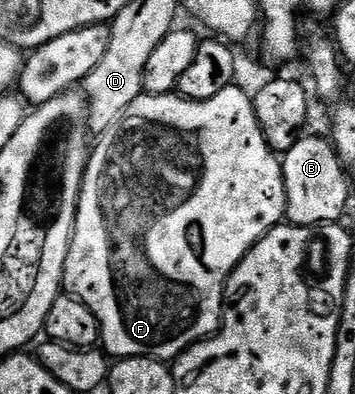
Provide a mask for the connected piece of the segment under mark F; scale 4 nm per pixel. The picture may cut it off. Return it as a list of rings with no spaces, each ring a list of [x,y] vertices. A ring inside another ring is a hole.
[[[237,84],[229,85],[224,91],[220,91],[220,95],[212,95],[212,99],[203,101],[190,101],[181,95],[137,97],[128,107],[128,111],[124,111],[119,121],[101,134],[93,146],[90,162],[86,164],[74,234],[70,240],[68,259],[64,263],[62,284],[69,296],[83,301],[88,311],[96,315],[102,332],[101,348],[111,358],[155,357],[158,361],[170,363],[191,345],[217,334],[222,324],[226,280],[232,275],[240,259],[248,255],[251,247],[266,232],[283,224],[286,215],[286,192],[282,178],[282,162],[268,147],[264,131],[260,131],[253,96],[238,88]]]

